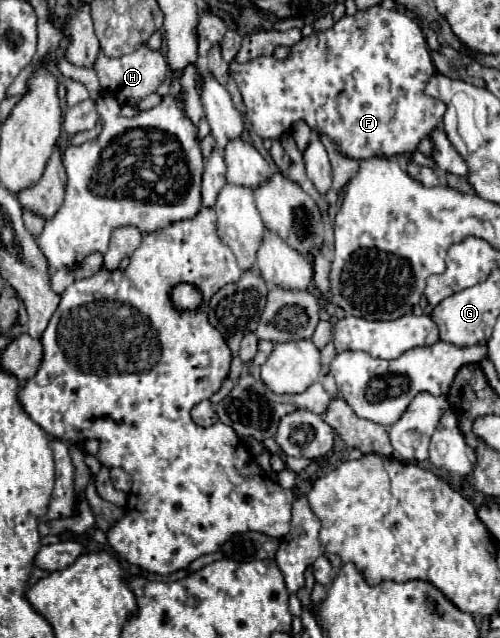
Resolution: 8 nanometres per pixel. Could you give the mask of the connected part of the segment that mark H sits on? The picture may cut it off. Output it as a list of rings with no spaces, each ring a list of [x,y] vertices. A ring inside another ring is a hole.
[[[147,45],[139,47],[135,53],[123,55],[123,57],[107,57],[103,51],[99,51],[99,57],[95,59],[95,73],[99,75],[99,83],[101,83],[101,93],[103,95],[111,95],[119,101],[119,105],[131,105],[137,103],[141,99],[145,99],[147,95],[155,93],[157,87],[161,85],[161,81],[167,75],[167,59],[161,51],[153,51]]]

